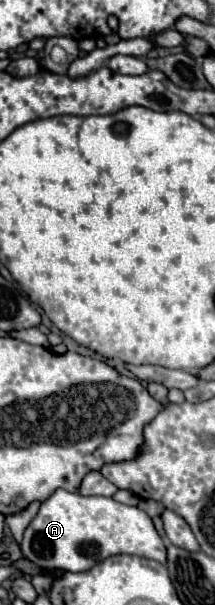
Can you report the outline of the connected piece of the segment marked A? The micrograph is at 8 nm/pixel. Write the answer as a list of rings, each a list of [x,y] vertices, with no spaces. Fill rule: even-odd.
[[[61,488],[55,490],[41,504],[37,516],[25,530],[21,550],[23,550],[25,558],[29,558],[39,568],[45,568],[45,570],[57,568],[57,570],[67,570],[67,572],[87,572],[89,568],[93,568],[93,564],[99,564],[101,560],[105,560],[113,554],[135,554],[135,556],[157,560],[157,562],[165,564],[165,552],[167,552],[163,538],[155,530],[153,520],[145,510],[141,510],[137,506],[127,506],[127,504],[115,502],[113,498],[81,496],[77,492],[67,492]]]

